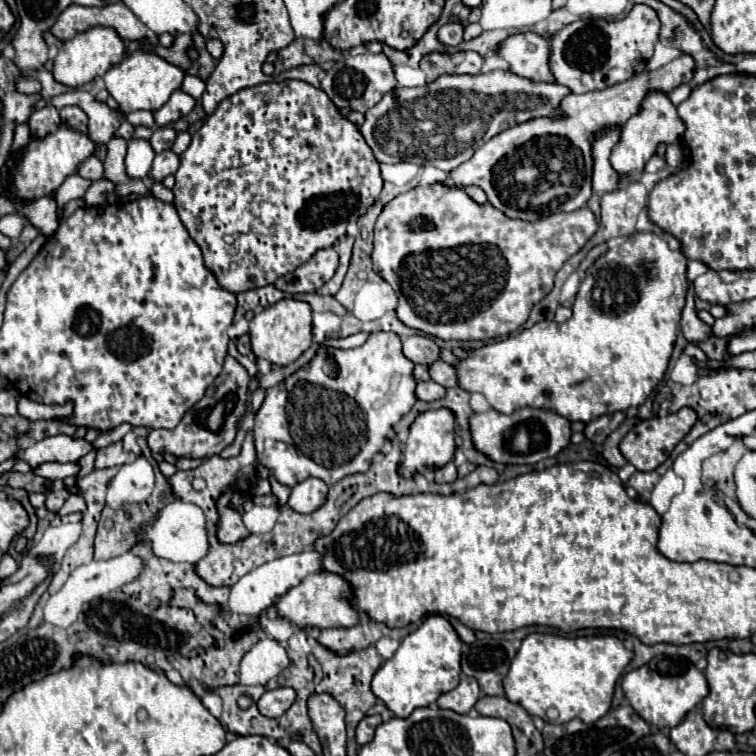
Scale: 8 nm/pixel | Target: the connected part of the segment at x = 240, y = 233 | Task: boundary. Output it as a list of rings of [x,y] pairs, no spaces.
[[[305,81],[263,83],[263,85],[257,85],[257,87],[241,89],[239,93],[223,99],[217,105],[215,113],[207,117],[203,127],[197,133],[193,133],[191,145],[179,157],[181,157],[181,165],[175,173],[175,187],[173,187],[175,203],[173,205],[175,205],[183,225],[187,227],[191,239],[201,247],[205,267],[215,275],[217,283],[223,289],[227,289],[235,295],[243,293],[243,291],[249,291],[249,289],[255,289],[255,287],[271,285],[279,277],[283,277],[285,273],[291,273],[299,265],[309,261],[319,249],[331,247],[337,237],[345,235],[345,229],[347,229],[349,221],[355,221],[361,215],[361,211],[367,211],[383,189],[379,163],[377,163],[371,147],[365,143],[359,127],[339,113],[339,107],[325,95],[323,89],[317,89],[317,87],[313,87]]]

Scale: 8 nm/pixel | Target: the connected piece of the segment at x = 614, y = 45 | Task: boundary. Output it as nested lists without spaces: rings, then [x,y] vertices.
[[[641,3],[633,5],[623,19],[599,19],[599,25],[589,19],[573,21],[551,39],[553,75],[557,83],[569,87],[573,93],[589,93],[623,83],[647,69],[647,63],[659,41],[659,29],[661,21],[657,13]]]

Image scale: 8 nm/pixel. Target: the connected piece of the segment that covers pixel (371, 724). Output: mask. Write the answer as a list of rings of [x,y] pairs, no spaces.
[[[381,715],[363,717],[363,719],[359,721],[359,725],[357,725],[357,743],[359,743],[359,745],[365,745],[365,743],[369,743],[369,741],[373,739],[373,735],[375,735],[375,729],[377,729],[377,725],[381,725],[381,723],[383,723]]]

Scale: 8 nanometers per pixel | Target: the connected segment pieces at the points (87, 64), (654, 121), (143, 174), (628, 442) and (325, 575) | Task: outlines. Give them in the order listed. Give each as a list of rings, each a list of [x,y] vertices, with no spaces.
[[[93,27],[89,31],[77,33],[69,41],[63,41],[63,45],[59,47],[59,53],[53,61],[55,63],[53,65],[53,75],[63,85],[79,87],[79,85],[85,85],[85,83],[93,81],[95,77],[105,75],[105,71],[109,71],[111,67],[121,63],[125,59],[125,55],[127,55],[125,43],[117,35],[117,31],[113,31],[113,27]]]
[[[649,91],[645,99],[641,101],[641,111],[633,115],[625,125],[621,125],[619,141],[615,143],[611,151],[611,167],[617,171],[621,183],[633,183],[641,179],[645,163],[651,159],[659,143],[679,143],[685,133],[685,125],[681,117],[677,115],[675,105],[669,101],[669,95],[663,91]]]
[[[133,139],[133,143],[127,149],[127,157],[125,157],[127,175],[131,179],[147,179],[153,157],[155,157],[155,153],[153,153],[153,147],[149,145],[149,141]]]
[[[683,407],[677,413],[671,413],[667,417],[645,419],[625,435],[619,449],[625,455],[625,459],[629,463],[633,463],[639,471],[653,471],[671,455],[675,445],[689,433],[689,429],[695,425],[695,421],[697,421],[697,413],[691,407]]]
[[[321,571],[317,575],[305,577],[297,587],[289,589],[281,599],[277,599],[279,615],[289,619],[297,627],[353,627],[359,623],[359,611],[351,603],[349,583],[341,579],[341,575],[333,575],[331,571]]]

